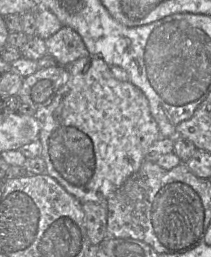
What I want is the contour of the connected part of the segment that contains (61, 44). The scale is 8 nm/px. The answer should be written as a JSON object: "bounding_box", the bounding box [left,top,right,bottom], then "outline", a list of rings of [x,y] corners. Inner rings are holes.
{"bounding_box":[45,26,90,66],"outline":[[[63,26],[57,33],[46,39],[45,43],[48,54],[61,66],[67,66],[90,55],[81,36],[67,26]]]}

